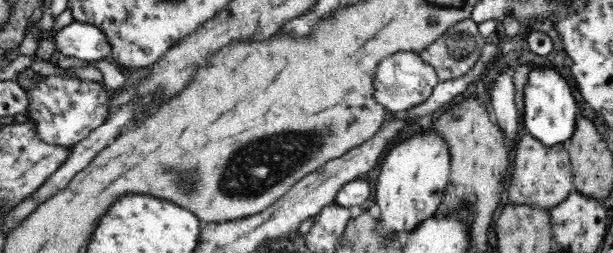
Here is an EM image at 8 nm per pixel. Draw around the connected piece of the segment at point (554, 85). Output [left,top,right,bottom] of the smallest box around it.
[523,66,579,146]

